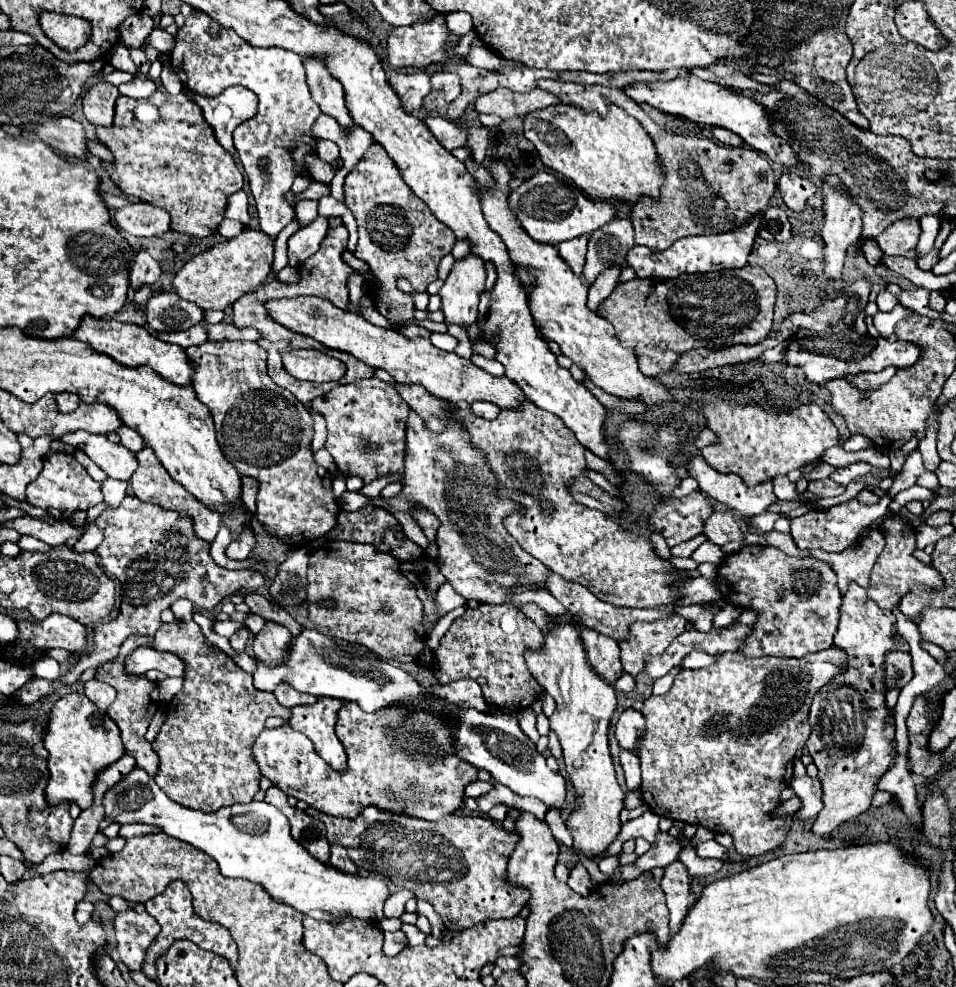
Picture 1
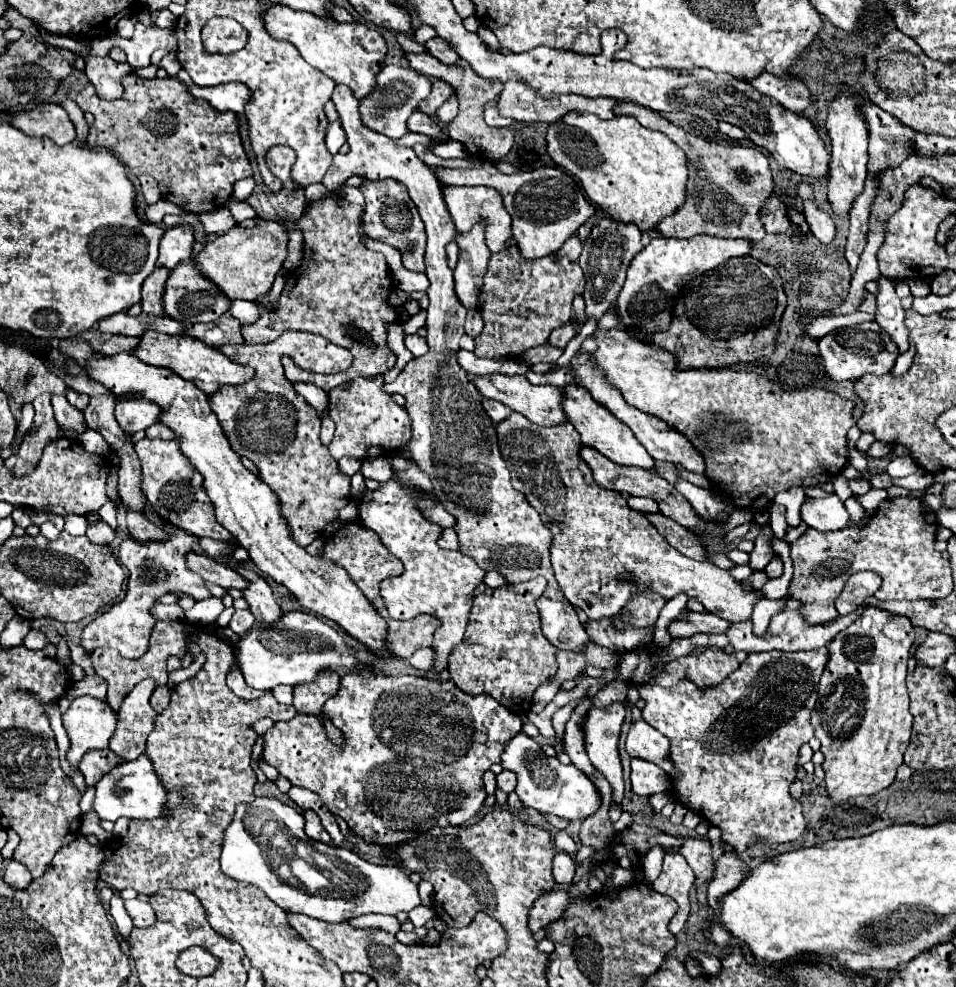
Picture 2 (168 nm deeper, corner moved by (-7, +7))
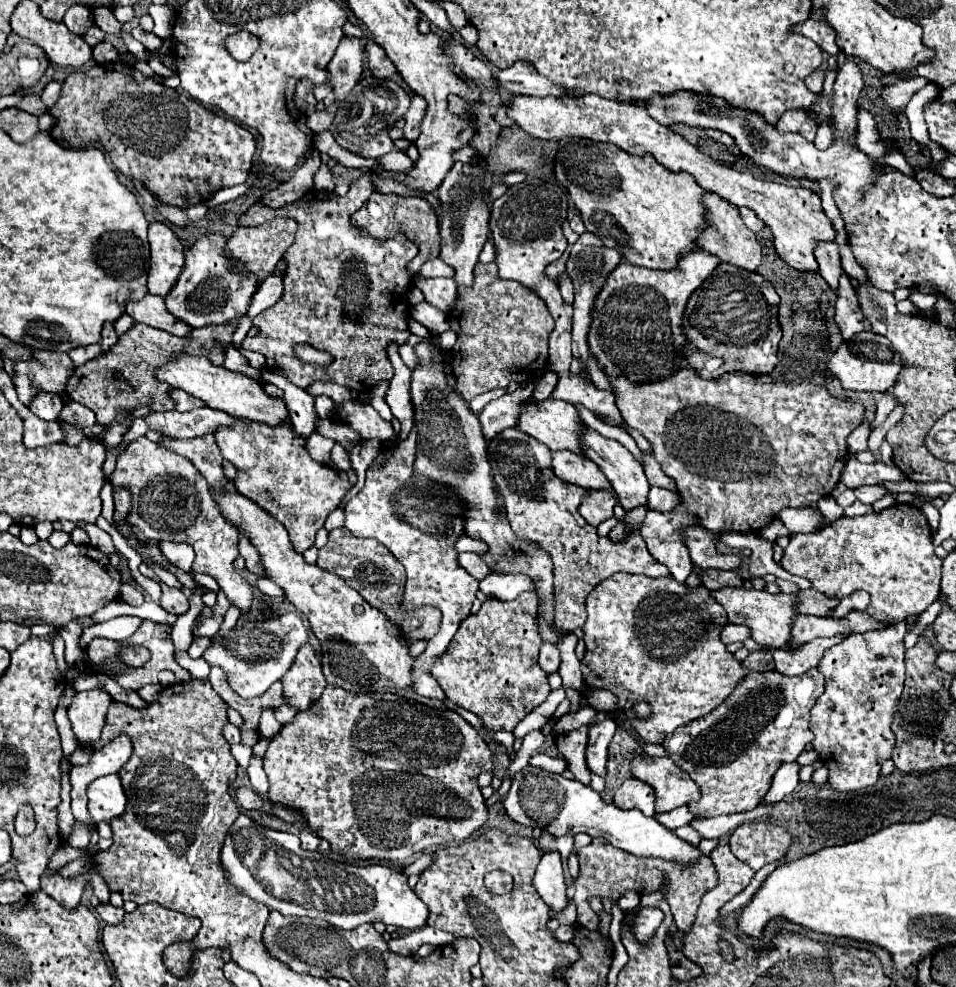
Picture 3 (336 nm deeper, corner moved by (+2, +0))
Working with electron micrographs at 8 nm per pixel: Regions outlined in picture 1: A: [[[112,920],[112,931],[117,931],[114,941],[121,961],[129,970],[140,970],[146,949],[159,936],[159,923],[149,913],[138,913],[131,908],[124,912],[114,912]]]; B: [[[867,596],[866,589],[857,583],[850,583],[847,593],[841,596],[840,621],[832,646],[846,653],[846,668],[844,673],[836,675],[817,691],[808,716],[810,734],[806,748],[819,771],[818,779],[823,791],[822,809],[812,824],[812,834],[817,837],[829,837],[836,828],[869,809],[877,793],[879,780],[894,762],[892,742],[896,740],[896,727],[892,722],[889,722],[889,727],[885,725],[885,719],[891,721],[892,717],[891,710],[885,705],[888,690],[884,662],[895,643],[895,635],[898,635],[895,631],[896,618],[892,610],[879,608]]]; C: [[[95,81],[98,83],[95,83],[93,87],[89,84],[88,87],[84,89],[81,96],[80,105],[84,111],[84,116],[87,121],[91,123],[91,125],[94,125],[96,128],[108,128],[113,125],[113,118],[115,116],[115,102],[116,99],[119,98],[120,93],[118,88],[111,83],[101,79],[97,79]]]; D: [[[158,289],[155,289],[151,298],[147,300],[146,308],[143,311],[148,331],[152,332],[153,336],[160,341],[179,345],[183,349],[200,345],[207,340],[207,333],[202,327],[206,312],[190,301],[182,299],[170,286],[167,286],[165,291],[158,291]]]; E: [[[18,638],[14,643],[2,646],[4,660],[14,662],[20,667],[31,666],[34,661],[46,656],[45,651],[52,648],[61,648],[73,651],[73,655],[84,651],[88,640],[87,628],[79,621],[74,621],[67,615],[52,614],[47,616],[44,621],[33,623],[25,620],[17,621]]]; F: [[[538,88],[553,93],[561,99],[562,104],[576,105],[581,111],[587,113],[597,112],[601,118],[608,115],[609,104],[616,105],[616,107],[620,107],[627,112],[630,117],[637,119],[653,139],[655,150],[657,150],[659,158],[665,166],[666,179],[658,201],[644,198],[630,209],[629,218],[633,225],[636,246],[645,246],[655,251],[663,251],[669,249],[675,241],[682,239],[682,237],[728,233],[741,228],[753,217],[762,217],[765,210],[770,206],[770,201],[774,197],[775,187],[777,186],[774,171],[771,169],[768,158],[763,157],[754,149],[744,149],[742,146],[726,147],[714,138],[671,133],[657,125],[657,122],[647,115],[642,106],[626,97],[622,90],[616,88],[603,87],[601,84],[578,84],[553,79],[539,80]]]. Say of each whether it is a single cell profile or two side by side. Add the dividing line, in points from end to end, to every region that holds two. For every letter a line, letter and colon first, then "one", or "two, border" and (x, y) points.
A: one
B: one
C: one
D: two, border (201, 324), (197, 323), (180, 331), (156, 331), (148, 328)
E: one
F: one

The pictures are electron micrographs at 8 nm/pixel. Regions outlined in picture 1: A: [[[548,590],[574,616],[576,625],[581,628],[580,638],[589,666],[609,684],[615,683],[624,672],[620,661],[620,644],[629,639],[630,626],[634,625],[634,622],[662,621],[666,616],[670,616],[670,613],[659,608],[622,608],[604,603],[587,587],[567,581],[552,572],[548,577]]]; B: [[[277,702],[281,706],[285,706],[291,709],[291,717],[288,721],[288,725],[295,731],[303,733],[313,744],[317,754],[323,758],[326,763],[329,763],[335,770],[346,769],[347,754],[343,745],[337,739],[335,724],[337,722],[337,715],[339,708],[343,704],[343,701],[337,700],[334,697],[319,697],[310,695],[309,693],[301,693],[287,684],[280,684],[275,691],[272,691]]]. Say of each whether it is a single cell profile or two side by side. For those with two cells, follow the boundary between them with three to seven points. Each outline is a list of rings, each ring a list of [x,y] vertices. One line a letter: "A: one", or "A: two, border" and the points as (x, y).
A: two, border (581, 628), (585, 627), (596, 630), (610, 636), (619, 644)
B: two, border (317, 700), (312, 703), (296, 704), (290, 708)

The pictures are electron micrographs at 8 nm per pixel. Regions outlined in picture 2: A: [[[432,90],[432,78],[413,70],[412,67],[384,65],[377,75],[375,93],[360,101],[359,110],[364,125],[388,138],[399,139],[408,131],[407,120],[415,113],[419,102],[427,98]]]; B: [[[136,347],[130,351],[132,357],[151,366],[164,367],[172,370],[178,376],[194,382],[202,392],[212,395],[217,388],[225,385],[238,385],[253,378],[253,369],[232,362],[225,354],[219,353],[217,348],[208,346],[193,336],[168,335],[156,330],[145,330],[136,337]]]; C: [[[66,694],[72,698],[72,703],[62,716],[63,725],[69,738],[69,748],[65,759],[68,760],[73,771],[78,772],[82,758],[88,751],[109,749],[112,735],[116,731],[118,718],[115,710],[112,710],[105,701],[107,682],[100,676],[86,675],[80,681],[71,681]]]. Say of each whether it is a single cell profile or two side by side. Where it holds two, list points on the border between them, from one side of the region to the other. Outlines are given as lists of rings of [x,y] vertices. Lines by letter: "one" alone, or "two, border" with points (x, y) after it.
A: one
B: one
C: two, border (72, 698), (78, 695), (89, 694), (104, 700)

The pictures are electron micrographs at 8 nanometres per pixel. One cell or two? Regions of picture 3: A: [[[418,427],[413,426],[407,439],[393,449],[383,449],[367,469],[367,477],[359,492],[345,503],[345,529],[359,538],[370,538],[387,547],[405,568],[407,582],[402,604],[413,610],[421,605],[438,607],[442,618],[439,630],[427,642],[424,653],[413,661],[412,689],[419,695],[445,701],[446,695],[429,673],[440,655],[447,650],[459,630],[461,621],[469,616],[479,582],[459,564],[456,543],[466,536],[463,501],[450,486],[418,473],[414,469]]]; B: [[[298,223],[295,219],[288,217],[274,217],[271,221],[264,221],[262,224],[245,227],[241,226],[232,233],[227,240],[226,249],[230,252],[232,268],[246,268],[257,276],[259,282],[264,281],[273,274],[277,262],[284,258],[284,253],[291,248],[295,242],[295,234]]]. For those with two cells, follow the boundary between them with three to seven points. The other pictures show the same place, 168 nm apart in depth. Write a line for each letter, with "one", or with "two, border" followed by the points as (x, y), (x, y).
A: one
B: one

